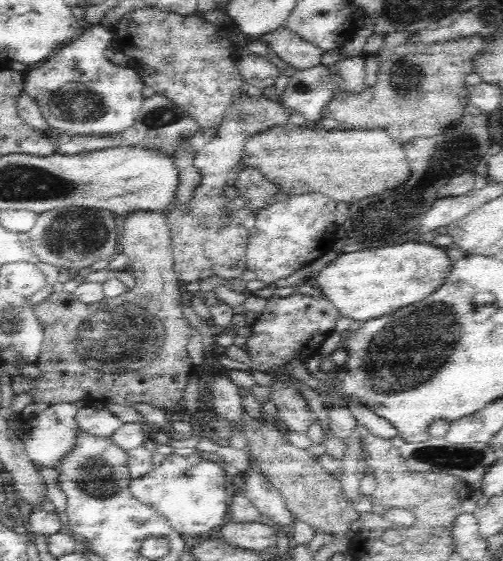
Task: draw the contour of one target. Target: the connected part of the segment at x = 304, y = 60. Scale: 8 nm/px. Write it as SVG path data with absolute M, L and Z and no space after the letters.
M281 25L275 31L269 31L259 37L250 37L250 41L261 40L267 47L289 63L295 70L307 69L321 64L324 51L299 37L287 26Z

